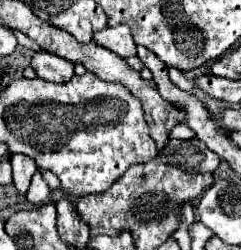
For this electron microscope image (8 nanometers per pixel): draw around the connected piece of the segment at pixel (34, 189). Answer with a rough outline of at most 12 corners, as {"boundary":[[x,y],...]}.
{"boundary":[[41,172],[33,176],[27,190],[31,204],[47,202],[51,190]]}

